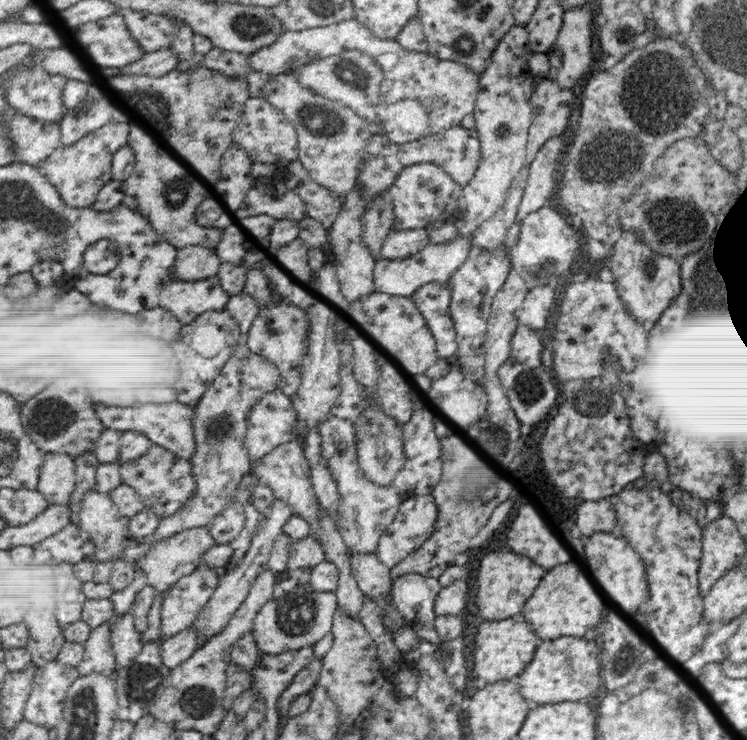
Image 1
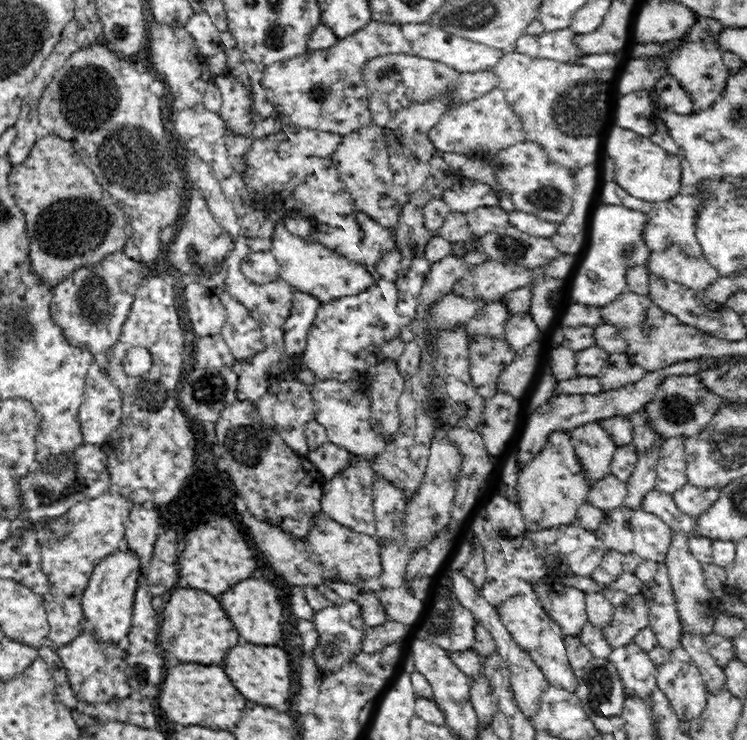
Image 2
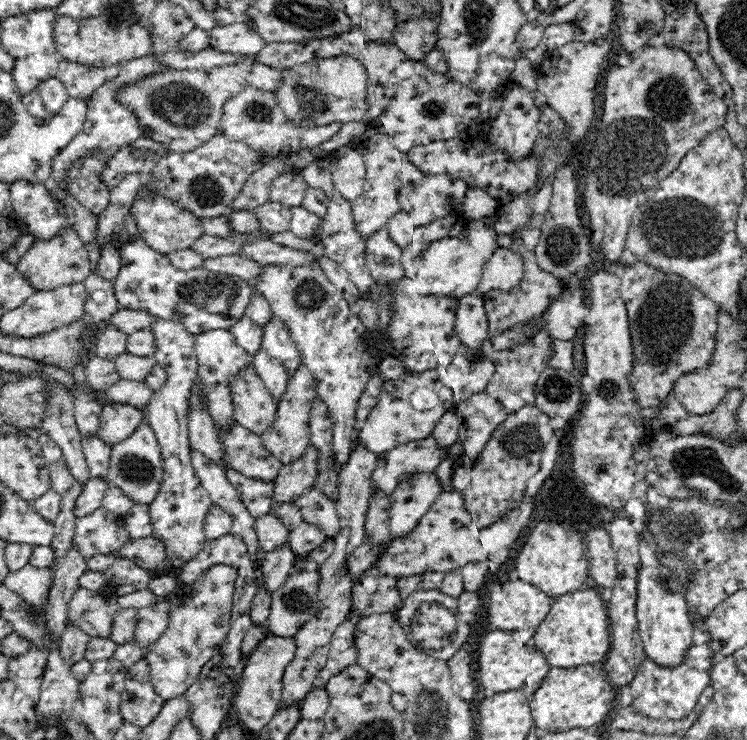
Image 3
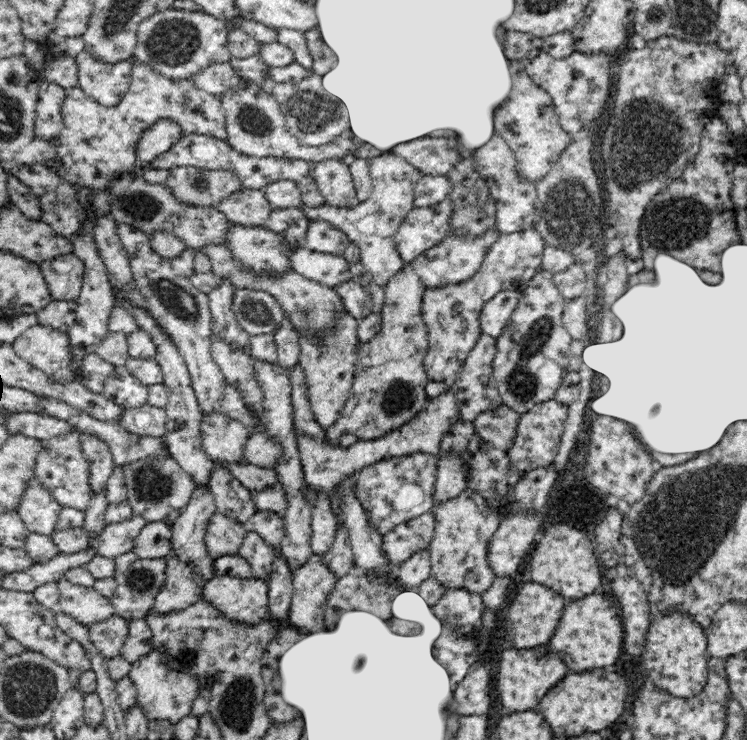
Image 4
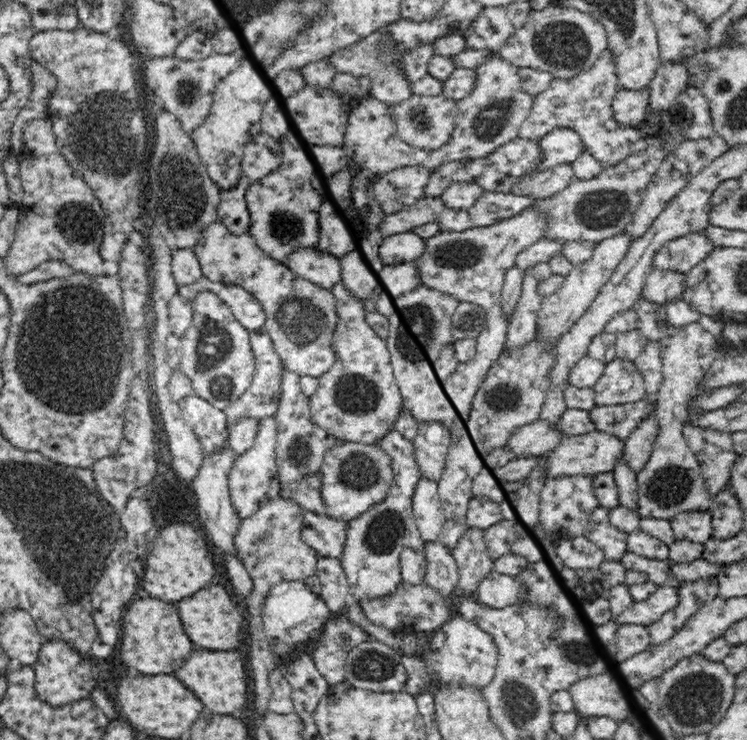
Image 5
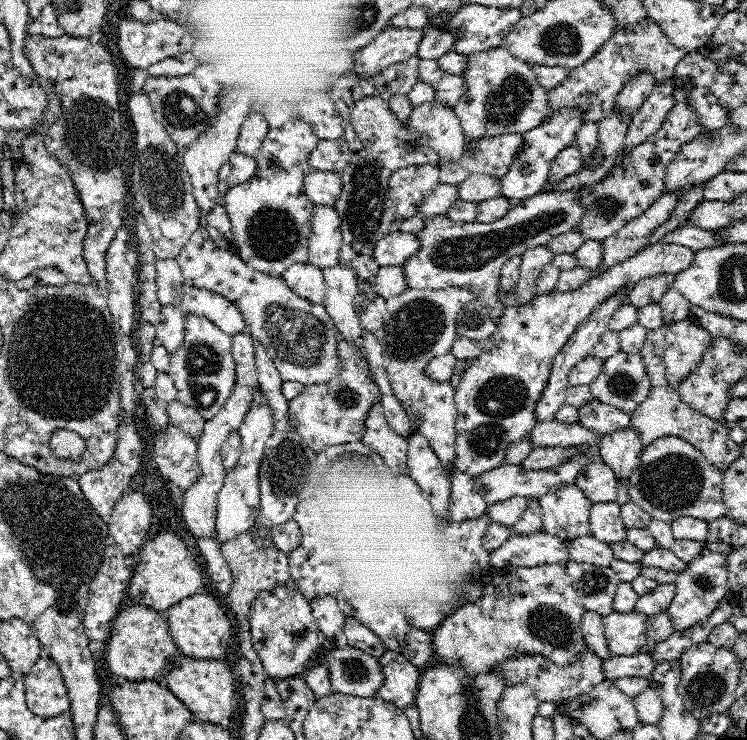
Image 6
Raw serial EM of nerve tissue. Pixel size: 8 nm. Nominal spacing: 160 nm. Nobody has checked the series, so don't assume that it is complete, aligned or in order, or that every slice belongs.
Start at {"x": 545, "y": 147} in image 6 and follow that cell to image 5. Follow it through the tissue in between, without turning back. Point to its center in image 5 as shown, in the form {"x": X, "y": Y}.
{"x": 561, "y": 146}

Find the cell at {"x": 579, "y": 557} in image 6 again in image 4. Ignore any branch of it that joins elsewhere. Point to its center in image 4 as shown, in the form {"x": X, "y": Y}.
{"x": 153, "y": 541}

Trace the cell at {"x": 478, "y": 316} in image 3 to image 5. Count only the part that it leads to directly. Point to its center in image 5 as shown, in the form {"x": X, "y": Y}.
{"x": 249, "y": 313}

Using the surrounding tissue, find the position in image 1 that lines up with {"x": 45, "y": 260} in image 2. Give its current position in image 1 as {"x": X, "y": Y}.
{"x": 704, "y": 256}

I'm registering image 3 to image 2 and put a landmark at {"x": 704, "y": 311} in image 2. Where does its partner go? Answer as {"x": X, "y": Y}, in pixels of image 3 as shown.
{"x": 24, "y": 314}

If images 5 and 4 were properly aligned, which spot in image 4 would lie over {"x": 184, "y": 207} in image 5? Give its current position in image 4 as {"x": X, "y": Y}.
{"x": 571, "y": 212}

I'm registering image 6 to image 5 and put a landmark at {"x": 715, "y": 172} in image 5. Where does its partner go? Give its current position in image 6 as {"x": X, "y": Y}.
{"x": 719, "y": 170}

